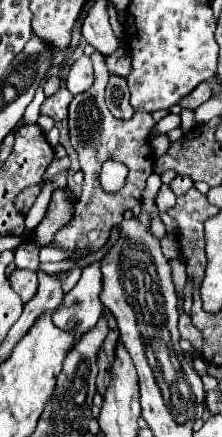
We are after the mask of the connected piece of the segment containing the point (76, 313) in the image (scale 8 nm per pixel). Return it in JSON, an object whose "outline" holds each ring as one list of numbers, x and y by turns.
{"outline":[[97,260,83,268,81,280,71,292,65,294,63,304,57,308,53,316,53,322,57,322,57,326,61,326,63,330,75,328,79,324,77,338,91,330,103,312,103,304,99,298,101,284,103,284,101,260]]}

